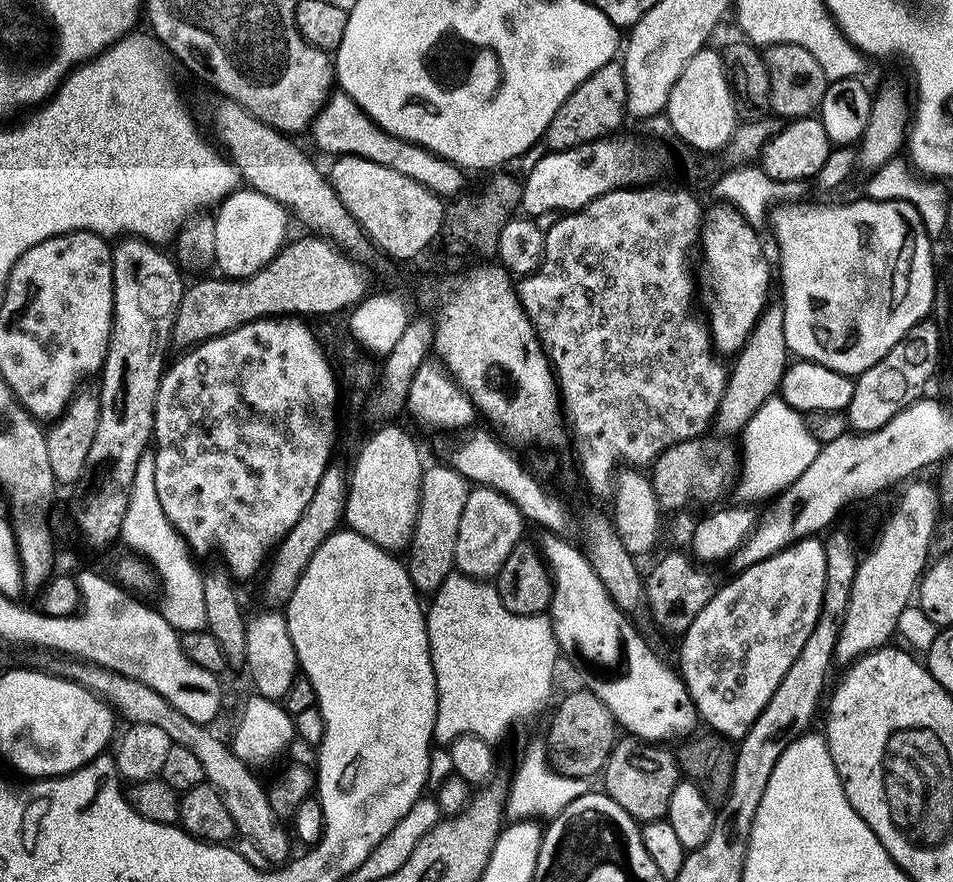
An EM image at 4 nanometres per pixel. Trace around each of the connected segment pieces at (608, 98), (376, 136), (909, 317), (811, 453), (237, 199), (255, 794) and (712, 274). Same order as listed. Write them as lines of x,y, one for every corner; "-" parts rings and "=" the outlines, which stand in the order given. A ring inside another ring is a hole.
613,62
602,66
598,70
594,70
594,74
590,74
590,78
583,80
570,94
570,98
566,98
566,102
562,102
562,106
558,106
554,118
550,118
544,131
542,144
545,145
543,147
549,152
561,152
562,150
570,150
574,146
582,146
586,142
601,140
603,136
619,133
621,131
620,123
626,120
627,111
626,74
623,63
=
333,91
320,113
312,120
311,136
322,151
329,152
329,157
357,156
370,162
378,162
378,166
390,166
390,170
398,170
398,174
414,178
414,182
418,182
423,188
429,188
435,196
451,198
465,191
465,169
434,154
429,148
419,147
414,142
387,132
366,115
358,102
354,102
354,98
350,98
342,91
=
852,200
849,204
788,204
780,202
771,209
770,226
776,235
776,244
780,247
780,272
778,268
778,288
784,295
784,333
788,343
788,351
793,357
810,362
818,362
830,370
838,370
846,376
857,377
870,366
874,366
914,326
919,320
929,319
936,303
936,272
932,269
932,244
928,232
924,228
922,218
913,204
904,200
=
771,398
765,401
760,409
749,420
749,424
742,433
744,448
742,444
742,459
738,464
738,483
735,485
734,492
741,496
741,501
764,500
775,497
784,489
791,486
800,474
814,461
818,454
821,444
814,439
806,430
804,417
799,412
790,407
785,400
=
247,186
237,187
235,192
224,197
215,212
216,220
214,219
212,224
216,255
214,264
224,271
221,273
225,277
233,280
244,280
265,268
280,253
289,235
287,234
288,220
290,221
288,209
=
71,658
63,661
65,664
58,668
59,675
66,680
72,680
75,684
81,684
86,690
90,690
95,696
108,703
109,708
121,721
128,724
145,724
146,726
158,726
170,734
173,744
186,746
202,762
204,767
204,779
218,790
222,802
226,802
226,810
230,810
230,818
234,822
237,833
243,839
250,842
258,849
265,861
272,866
280,866
289,859
292,844
288,841
290,832
284,829
281,817
270,806
268,801
268,788
260,785
257,774
249,765
235,756
231,747
224,744
211,731
207,724
190,722
182,710
174,710
158,690
146,686
146,682
138,682
126,674
118,674
106,670
97,664
77,662
=
720,206
722,208
712,208
703,213
700,239
698,241
698,252
704,255
704,264
708,267
708,284
712,287
712,305
708,308
706,323
708,330
712,334
712,346
717,353
736,354
747,342
748,335
754,330
759,316
770,303
768,297
768,287
773,287
774,272
768,269
768,256
764,253
764,248
760,245
760,240
756,237
757,229
748,224
746,218
731,206

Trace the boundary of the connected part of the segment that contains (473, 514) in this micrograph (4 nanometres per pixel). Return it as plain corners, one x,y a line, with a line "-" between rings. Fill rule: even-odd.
473,487
463,507
462,520
459,523
455,567
463,575
477,578
495,578
502,570
502,564
521,542
526,521
524,515
498,490

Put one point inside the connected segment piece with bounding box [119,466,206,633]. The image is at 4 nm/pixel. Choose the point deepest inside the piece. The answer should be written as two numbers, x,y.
146,531

